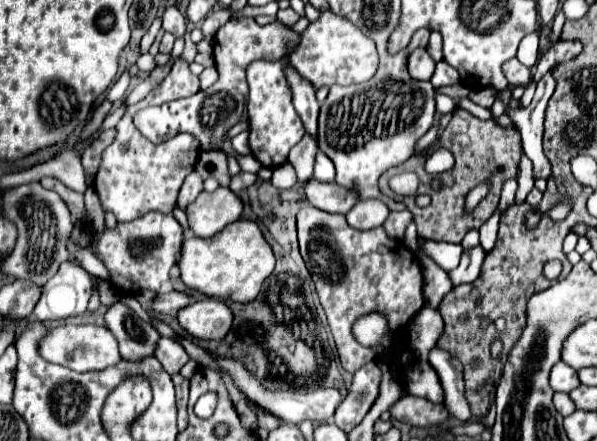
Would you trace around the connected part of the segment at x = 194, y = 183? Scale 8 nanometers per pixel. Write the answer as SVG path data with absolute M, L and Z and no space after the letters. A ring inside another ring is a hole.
M192 171L192 173L186 177L186 181L184 181L184 185L182 185L180 193L178 193L178 205L180 205L180 209L186 209L186 205L192 203L202 189L204 189L202 177L200 177L196 171Z

